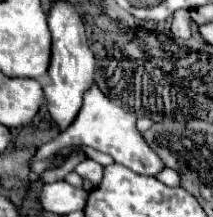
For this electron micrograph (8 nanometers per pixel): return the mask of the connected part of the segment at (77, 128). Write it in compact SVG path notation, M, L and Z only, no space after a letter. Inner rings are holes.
M96 82L90 84L90 88L86 90L82 108L80 108L78 116L74 118L74 122L56 140L44 144L34 154L30 164L46 160L46 158L54 156L58 150L72 148L72 146L90 146L94 150L110 154L114 158L114 162L130 168L136 174L144 174L144 176L156 176L158 172L162 172L166 168L162 158L158 158L158 154L154 154L154 150L150 150L150 146L146 146L146 140L142 138L142 132L136 128L136 116L132 112L122 110L106 94L102 94L102 90L98 88ZM90 98L96 98L96 100L90 100Z

